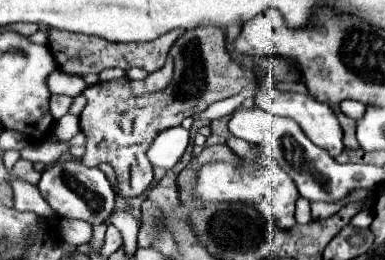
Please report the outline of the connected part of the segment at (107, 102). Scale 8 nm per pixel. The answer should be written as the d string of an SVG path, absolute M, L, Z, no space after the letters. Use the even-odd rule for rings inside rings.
M215 26L187 30L171 46L168 56L173 56L175 60L173 80L159 92L135 96L129 84L133 80L129 80L127 76L119 80L99 82L85 88L83 92L83 96L87 98L87 106L83 108L79 118L87 144L81 162L85 166L99 166L103 162L111 164L117 174L119 196L139 196L149 188L153 180L153 166L147 158L147 150L159 132L179 126L183 118L193 116L197 110L205 110L209 104L223 100L231 92L237 92L239 84L233 82L241 80L241 76L245 74L245 70L235 64L225 50L223 30ZM217 74L225 74L225 78Z

